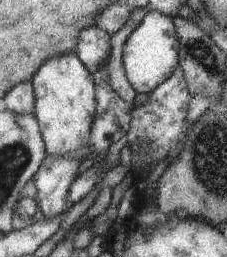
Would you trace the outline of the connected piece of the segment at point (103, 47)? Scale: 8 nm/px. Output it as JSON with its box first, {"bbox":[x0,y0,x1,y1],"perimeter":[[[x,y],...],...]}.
{"bbox":[75,25,110,73],"perimeter":[[[93,25],[80,32],[75,53],[90,73],[96,73],[108,62],[110,42],[110,34],[99,26]]]}

